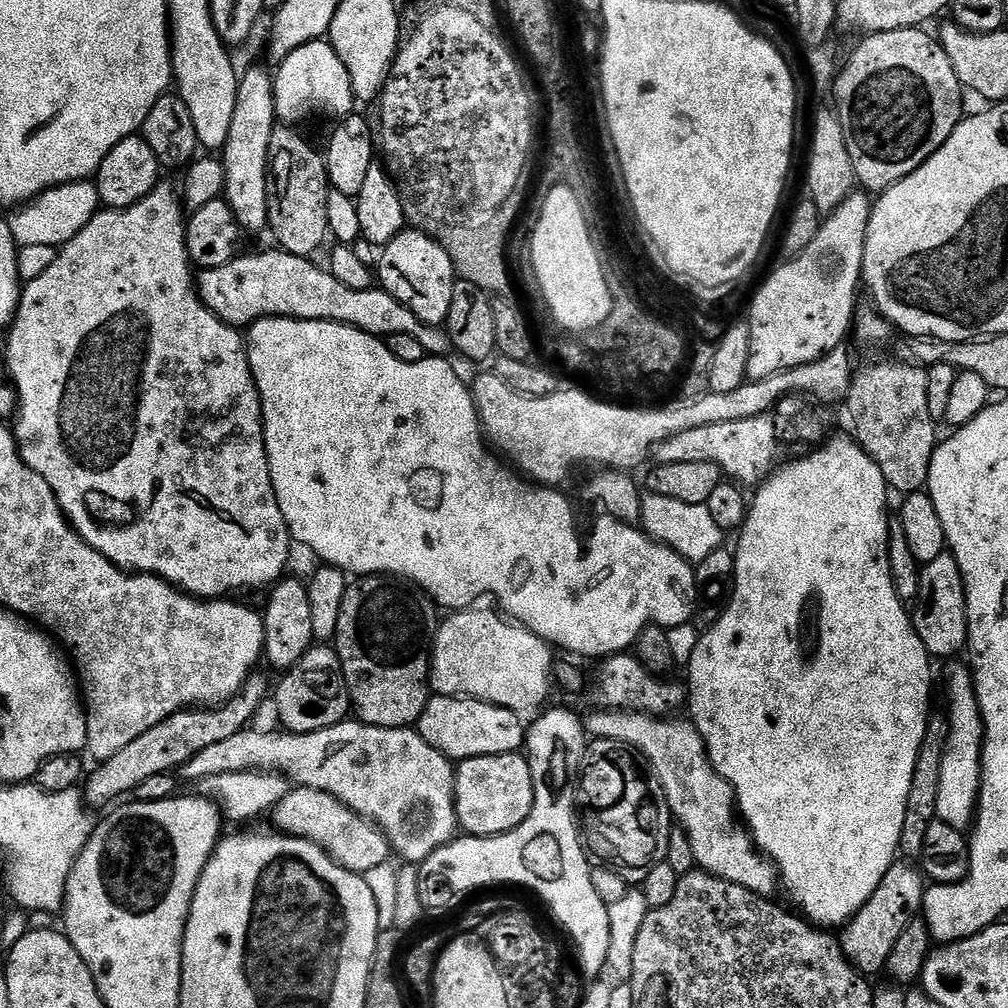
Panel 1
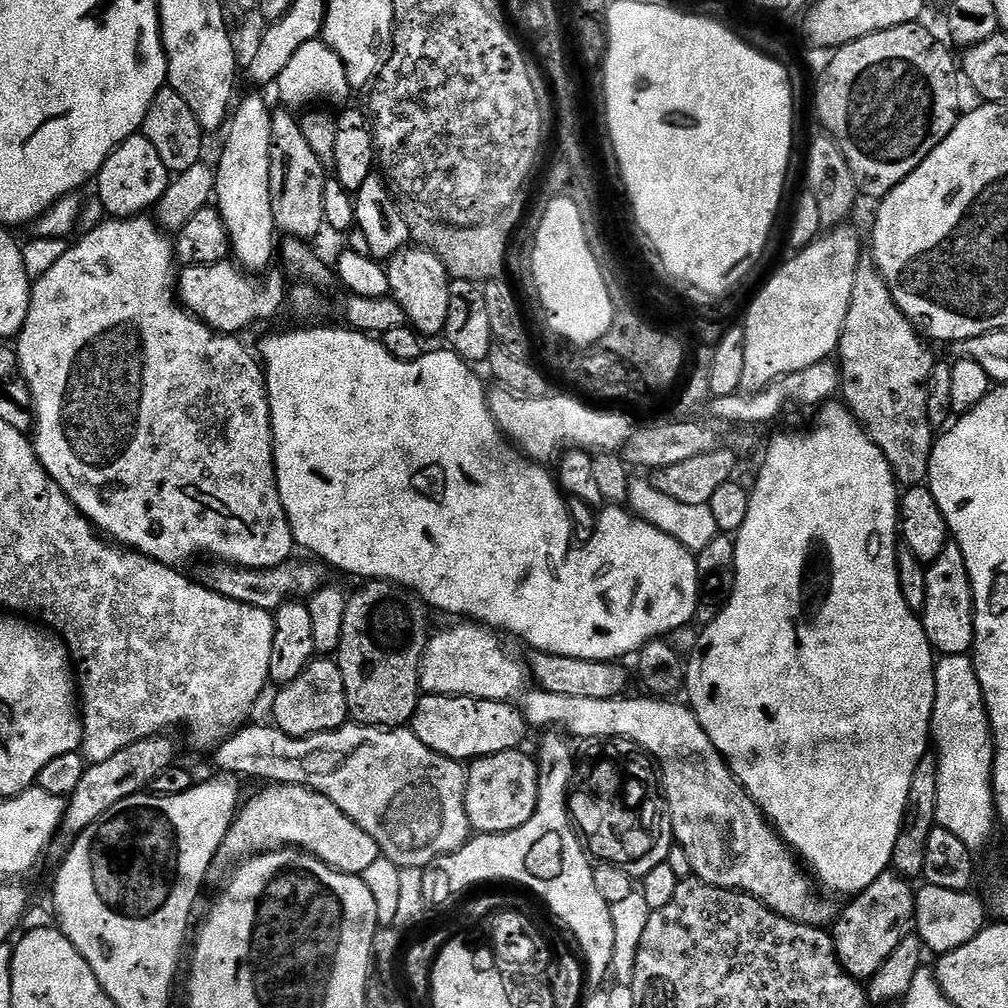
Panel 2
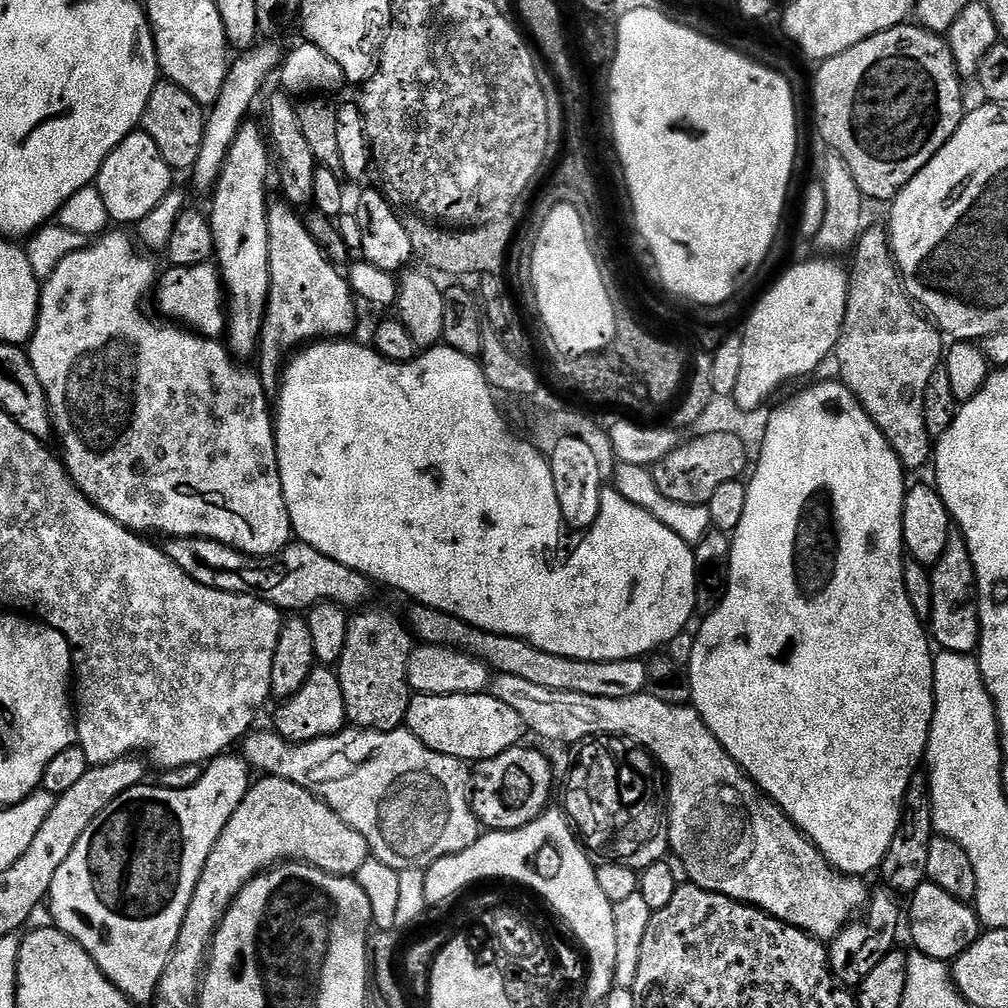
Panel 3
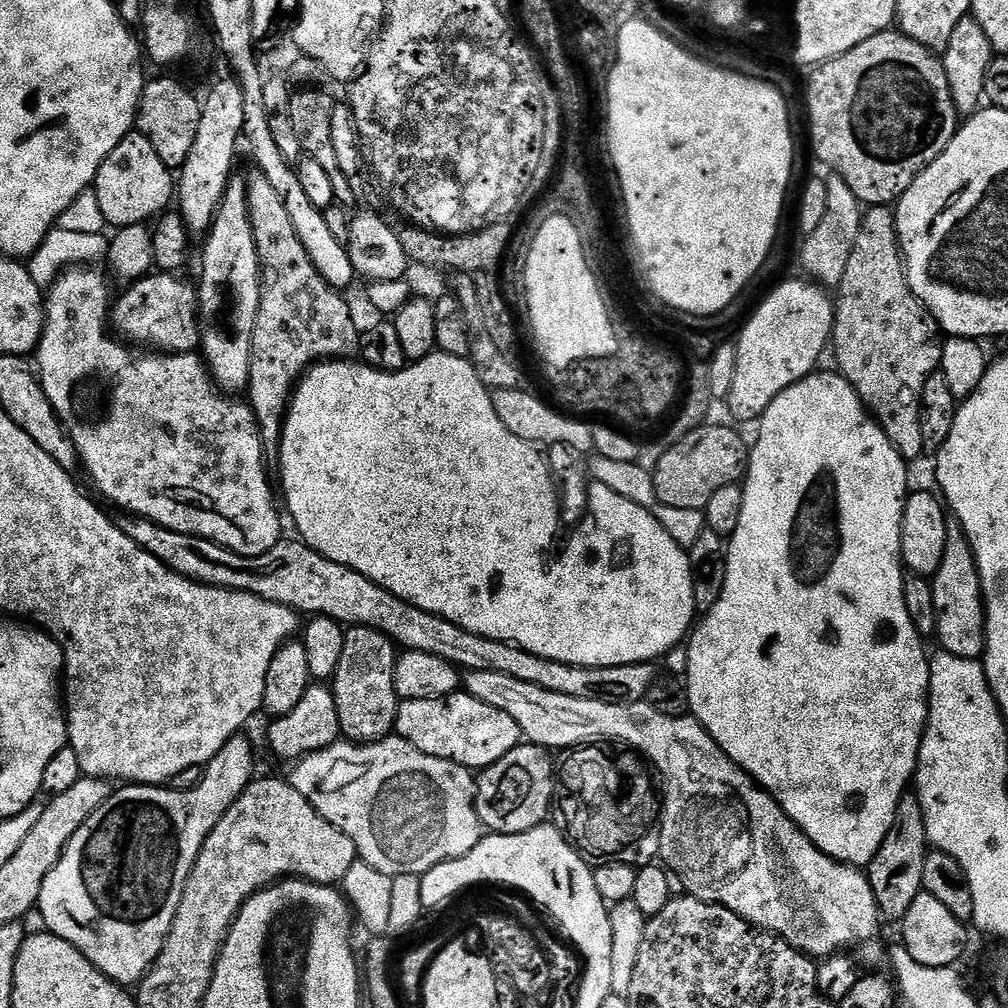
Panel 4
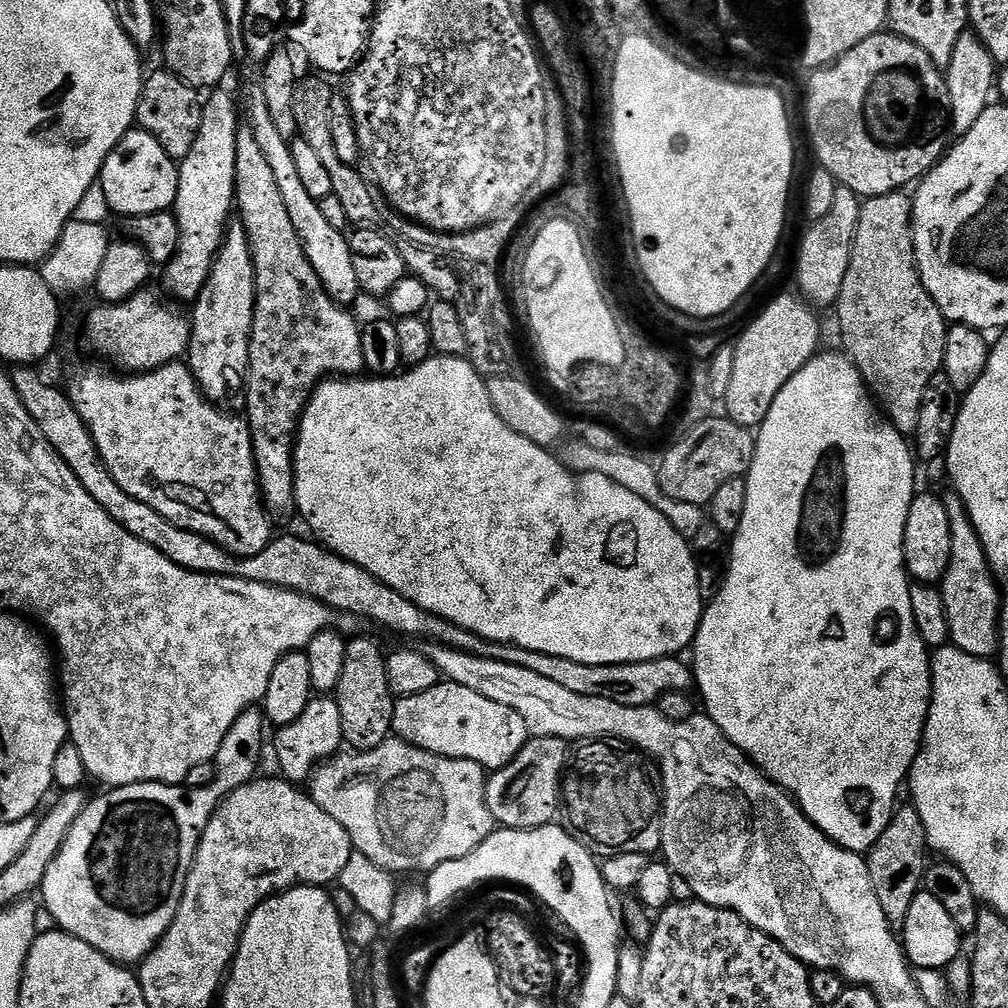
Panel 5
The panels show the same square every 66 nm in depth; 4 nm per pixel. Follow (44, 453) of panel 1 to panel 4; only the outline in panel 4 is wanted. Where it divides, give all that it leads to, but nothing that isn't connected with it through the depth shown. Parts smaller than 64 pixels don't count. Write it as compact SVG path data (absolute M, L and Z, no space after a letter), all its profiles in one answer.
M71 267L61 272L47 289L44 333L34 353L34 360L40 363L40 385L80 451L83 471L88 471L93 486L106 499L125 508L125 513L143 516L170 530L205 536L243 556L266 554L281 540L282 532L280 512L264 465L266 453L260 426L251 404L221 392L199 355L161 354L112 340L110 313L114 292L98 269Z

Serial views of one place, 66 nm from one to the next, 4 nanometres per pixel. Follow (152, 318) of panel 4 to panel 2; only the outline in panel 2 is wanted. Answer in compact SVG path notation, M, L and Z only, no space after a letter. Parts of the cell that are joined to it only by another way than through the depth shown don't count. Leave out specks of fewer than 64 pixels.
M231 259L213 264L190 264L179 273L178 299L192 315L216 332L223 332L225 336L244 334L240 332L246 331L255 320L272 320L284 308L284 299L288 296L285 273L272 271L253 278Z

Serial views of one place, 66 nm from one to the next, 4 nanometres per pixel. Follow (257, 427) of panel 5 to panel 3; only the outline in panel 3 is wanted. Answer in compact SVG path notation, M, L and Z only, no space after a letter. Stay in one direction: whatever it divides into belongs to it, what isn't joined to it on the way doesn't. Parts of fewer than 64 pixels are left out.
M286 202L269 203L268 206L268 245L270 246L270 290L268 291L268 309L264 311L264 322L260 326L258 345L258 375L265 393L277 391L282 375L282 365L297 350L322 340L339 340L353 335L356 328L357 297L352 294L348 277L340 272L335 263L329 260L325 249L312 237L307 223L296 217L297 212Z

